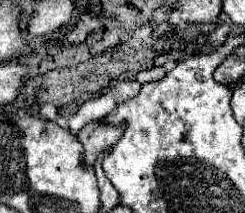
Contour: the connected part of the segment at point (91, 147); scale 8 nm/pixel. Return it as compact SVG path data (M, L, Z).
M95 121L87 123L77 135L79 143L83 143L85 147L83 165L93 167L95 159L105 149L109 149L117 141L117 137L121 137L121 125L97 125Z

